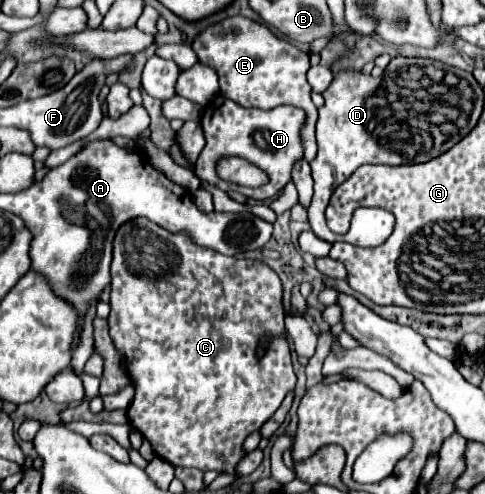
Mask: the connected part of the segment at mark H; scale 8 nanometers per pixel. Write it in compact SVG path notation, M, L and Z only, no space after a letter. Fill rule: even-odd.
M218 94L208 106L204 106L200 124L202 124L202 130L206 136L206 146L196 160L196 176L200 180L206 180L206 182L218 186L224 192L236 190L252 200L274 198L284 188L284 184L288 184L292 180L292 176L290 176L292 166L304 156L304 148L300 142L300 130L304 126L304 120L306 120L304 110L296 108L296 106L278 106L278 108L266 112L266 110L258 110L258 108L242 108L236 102ZM228 156L238 156L238 158L244 158L244 160L256 164L260 170L264 170L268 174L268 184L264 184L260 188L246 188L246 186L238 186L234 182L224 182L216 172L216 164L220 158L228 158Z

